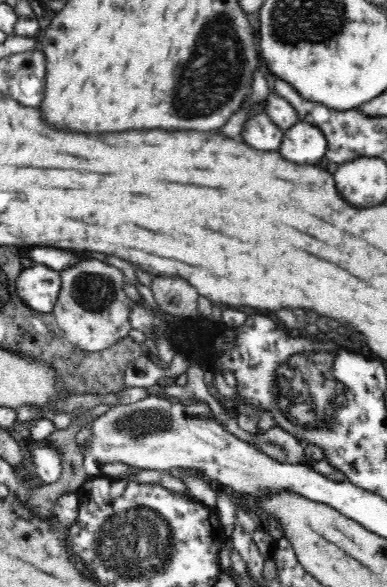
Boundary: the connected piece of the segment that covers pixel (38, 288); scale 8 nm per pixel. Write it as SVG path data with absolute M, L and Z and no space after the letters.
M30 264L23 268L16 282L18 296L30 308L41 313L53 312L61 289L60 272L47 264Z

